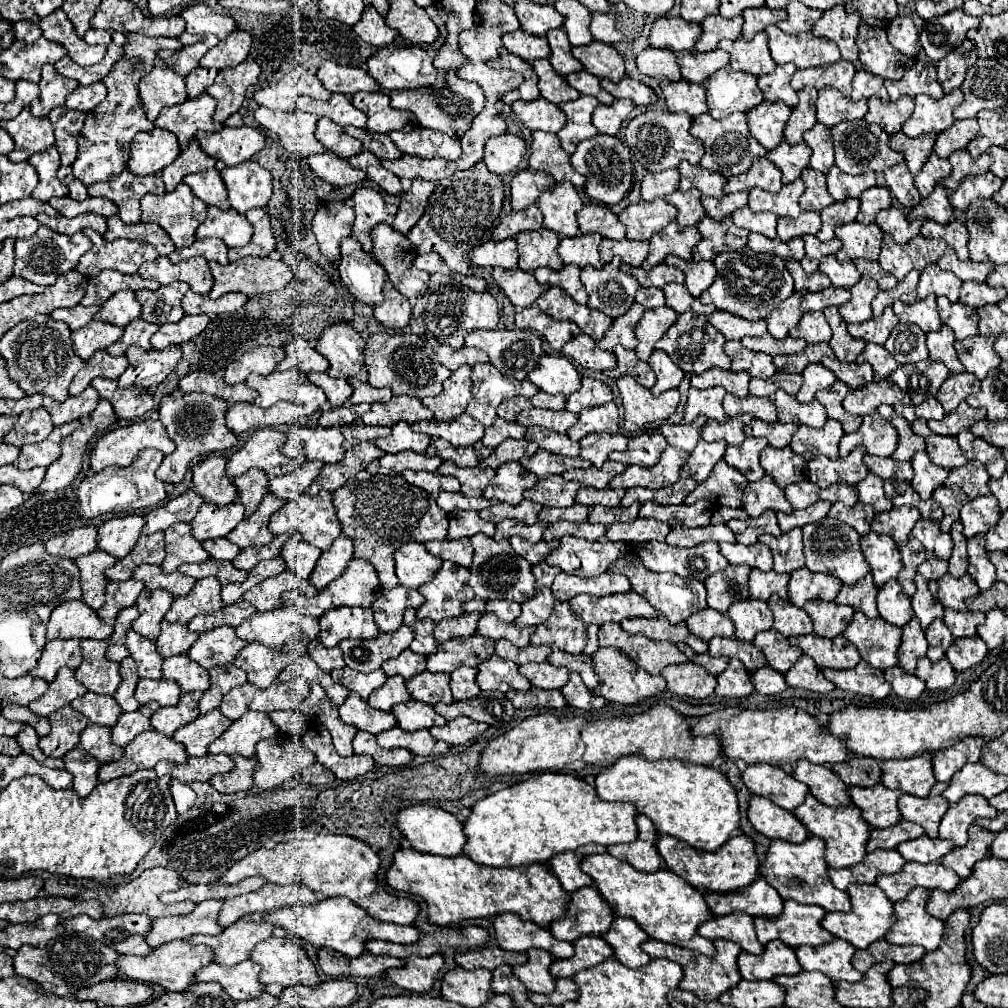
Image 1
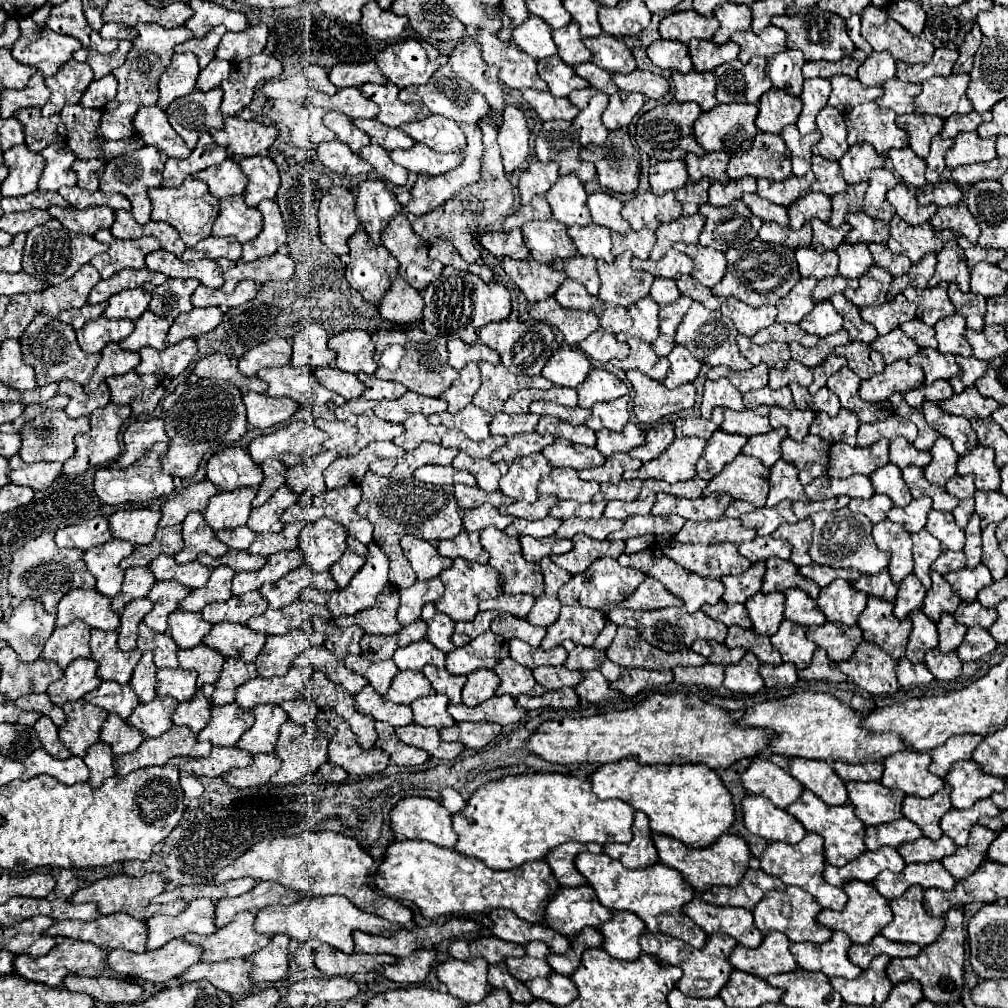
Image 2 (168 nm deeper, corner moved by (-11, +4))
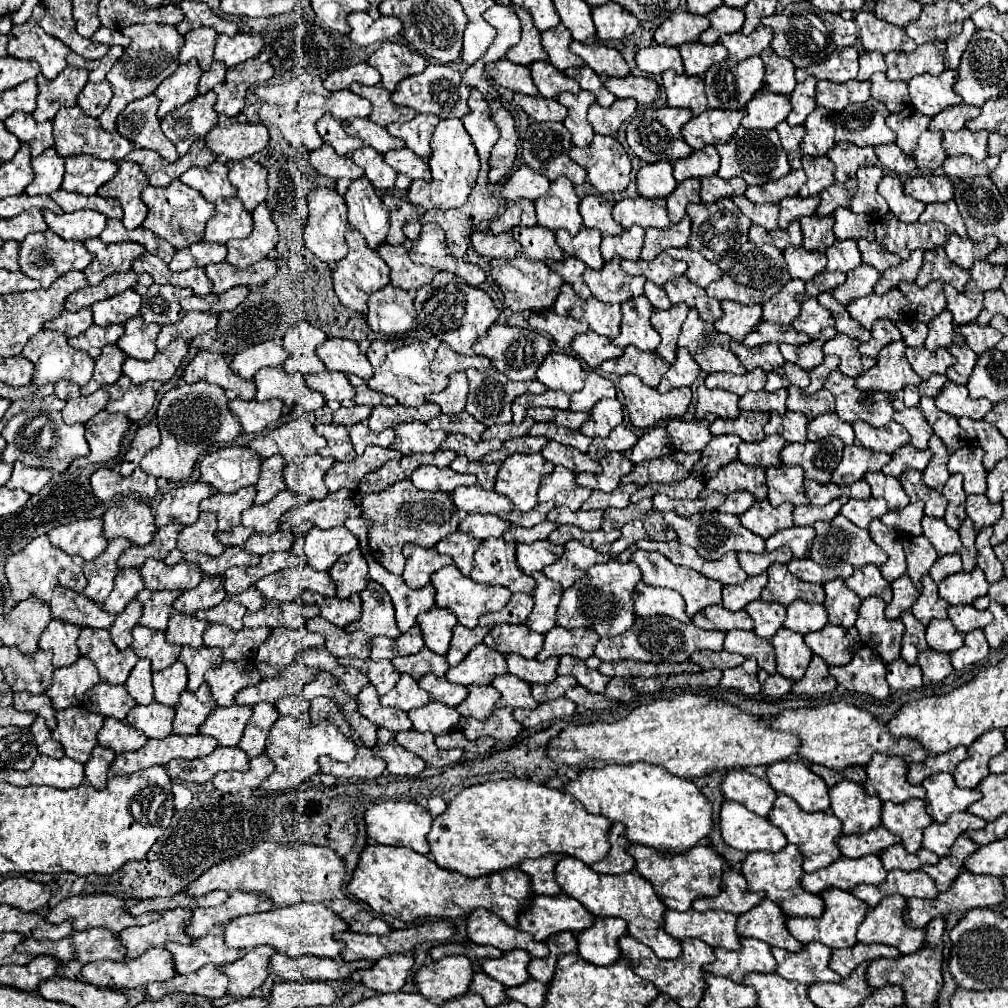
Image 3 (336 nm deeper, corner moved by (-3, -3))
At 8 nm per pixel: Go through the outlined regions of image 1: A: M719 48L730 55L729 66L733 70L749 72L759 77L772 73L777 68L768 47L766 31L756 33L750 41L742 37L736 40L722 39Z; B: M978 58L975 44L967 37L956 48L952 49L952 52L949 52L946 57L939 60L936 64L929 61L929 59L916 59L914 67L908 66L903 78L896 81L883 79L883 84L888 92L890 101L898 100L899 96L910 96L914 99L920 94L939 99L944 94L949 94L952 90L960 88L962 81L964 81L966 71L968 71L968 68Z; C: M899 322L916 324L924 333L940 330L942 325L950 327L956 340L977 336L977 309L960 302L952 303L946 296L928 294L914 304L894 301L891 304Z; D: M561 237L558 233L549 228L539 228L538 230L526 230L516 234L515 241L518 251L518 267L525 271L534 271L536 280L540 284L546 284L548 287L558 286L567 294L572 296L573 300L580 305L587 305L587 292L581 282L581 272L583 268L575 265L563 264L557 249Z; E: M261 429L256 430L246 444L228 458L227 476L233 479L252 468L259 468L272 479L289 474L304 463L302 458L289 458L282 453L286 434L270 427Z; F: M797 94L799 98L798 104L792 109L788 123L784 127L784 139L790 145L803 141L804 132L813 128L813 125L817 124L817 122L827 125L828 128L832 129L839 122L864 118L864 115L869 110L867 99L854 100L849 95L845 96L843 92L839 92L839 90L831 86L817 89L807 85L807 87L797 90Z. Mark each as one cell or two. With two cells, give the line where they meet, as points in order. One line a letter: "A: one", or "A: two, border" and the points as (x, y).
A: one
B: two, border (936, 64), (937, 80), (944, 93)
C: two, border (937, 297), (936, 308), (943, 324)
D: two, border (565, 265), (557, 270), (540, 266), (534, 271)
E: one
F: two, border (817, 89), (815, 99), (817, 121)

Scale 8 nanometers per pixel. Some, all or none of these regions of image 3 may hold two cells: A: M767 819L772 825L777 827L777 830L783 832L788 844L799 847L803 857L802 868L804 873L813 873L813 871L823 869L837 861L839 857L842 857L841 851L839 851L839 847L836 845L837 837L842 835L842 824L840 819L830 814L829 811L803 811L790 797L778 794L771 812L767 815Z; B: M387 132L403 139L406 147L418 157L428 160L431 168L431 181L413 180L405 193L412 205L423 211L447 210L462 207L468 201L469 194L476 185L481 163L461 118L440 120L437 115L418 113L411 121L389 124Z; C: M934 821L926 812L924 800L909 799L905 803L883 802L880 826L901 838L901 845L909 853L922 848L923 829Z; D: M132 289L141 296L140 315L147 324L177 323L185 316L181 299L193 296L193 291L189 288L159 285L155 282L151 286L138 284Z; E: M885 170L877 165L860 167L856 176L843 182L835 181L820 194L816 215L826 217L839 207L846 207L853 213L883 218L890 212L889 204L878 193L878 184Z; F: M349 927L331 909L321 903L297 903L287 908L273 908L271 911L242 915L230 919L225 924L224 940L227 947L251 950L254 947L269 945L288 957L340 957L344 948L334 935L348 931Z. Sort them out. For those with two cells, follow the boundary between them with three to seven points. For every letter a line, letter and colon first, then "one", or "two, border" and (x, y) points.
A: one
B: two, border (440, 120), (436, 124), (429, 141), (431, 154), (428, 160)
C: one
D: one
E: two, border (856, 176), (857, 184), (849, 207)
F: one

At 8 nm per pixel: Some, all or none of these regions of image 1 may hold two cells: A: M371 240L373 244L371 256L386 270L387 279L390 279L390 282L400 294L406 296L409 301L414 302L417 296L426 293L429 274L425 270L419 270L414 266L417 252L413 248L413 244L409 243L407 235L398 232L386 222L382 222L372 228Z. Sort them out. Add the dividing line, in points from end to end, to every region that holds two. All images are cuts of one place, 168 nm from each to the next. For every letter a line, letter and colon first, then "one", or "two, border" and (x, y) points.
A: one

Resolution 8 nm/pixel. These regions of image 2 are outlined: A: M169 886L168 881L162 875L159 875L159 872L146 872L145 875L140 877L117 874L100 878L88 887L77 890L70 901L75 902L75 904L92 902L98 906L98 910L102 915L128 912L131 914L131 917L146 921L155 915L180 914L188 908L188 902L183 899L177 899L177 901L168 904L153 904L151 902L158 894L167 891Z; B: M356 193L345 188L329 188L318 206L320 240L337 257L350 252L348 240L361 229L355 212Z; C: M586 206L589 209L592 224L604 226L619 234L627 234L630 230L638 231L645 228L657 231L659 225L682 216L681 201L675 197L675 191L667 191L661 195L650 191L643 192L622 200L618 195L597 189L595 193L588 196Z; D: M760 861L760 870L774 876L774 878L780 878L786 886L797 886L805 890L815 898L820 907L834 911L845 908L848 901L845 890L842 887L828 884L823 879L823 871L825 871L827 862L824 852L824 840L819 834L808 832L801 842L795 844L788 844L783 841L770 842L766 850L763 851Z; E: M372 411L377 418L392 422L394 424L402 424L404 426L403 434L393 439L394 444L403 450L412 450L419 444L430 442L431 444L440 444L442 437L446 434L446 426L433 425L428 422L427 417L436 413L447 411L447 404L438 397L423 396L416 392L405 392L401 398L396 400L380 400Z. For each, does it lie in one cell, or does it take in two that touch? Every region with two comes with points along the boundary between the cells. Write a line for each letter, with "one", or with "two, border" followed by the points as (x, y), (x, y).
A: one
B: one
C: two, border (624, 200), (620, 213), (632, 229)
D: one
E: two, border (426, 417), (422, 413), (414, 413), (403, 424)

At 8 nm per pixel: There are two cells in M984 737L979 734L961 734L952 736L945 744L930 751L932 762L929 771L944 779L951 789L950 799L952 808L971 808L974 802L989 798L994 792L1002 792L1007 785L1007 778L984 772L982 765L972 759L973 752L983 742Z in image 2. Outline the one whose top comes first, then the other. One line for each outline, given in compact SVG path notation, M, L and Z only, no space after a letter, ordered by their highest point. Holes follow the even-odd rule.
M973 733L952 736L945 744L930 751L932 762L929 771L945 779L956 763L972 760L973 752L983 740L983 736Z
M975 760L959 761L944 779L951 789L952 808L971 808L974 802L989 798L994 792L1002 792L1007 778L984 772Z

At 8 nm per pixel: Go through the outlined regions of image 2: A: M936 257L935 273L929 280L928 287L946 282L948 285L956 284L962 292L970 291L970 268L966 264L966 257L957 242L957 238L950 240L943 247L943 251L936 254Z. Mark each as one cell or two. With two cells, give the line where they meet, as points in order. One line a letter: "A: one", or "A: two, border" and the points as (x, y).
A: one

